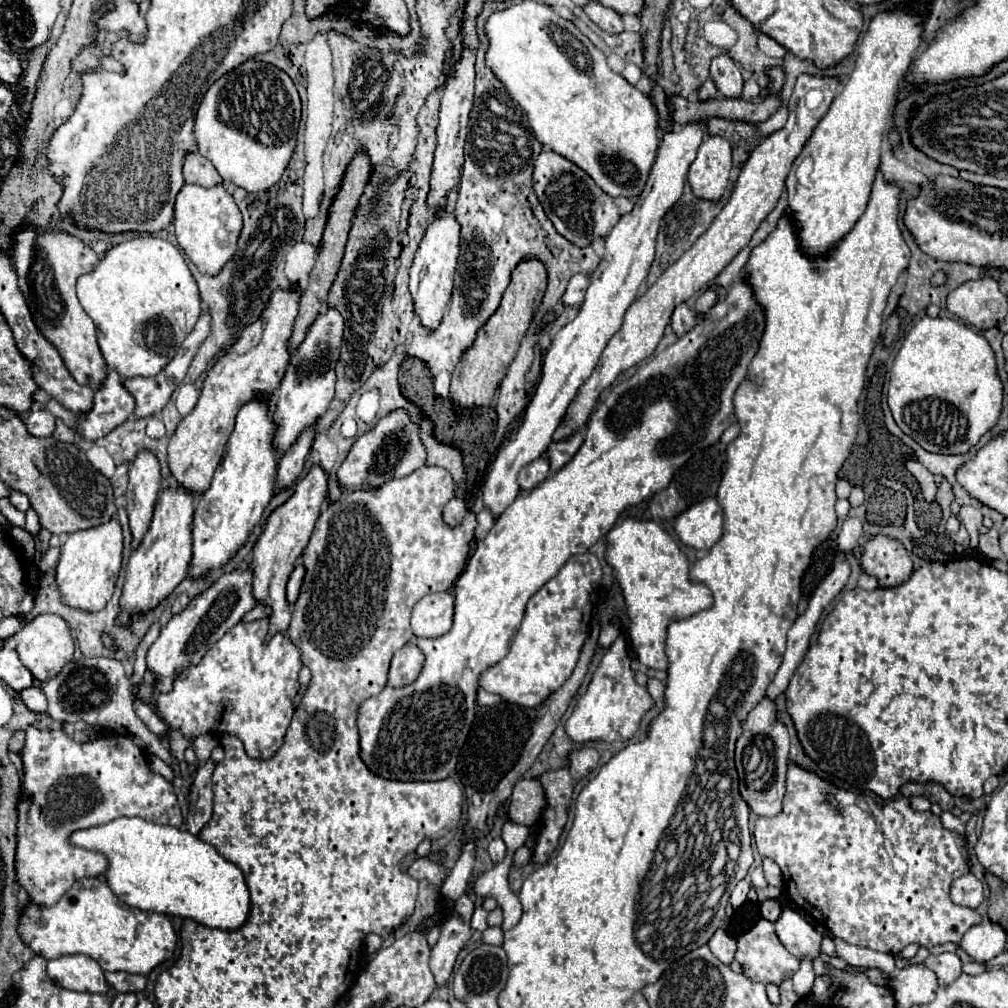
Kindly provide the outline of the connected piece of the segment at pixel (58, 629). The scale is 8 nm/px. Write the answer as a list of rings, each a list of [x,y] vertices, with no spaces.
[[[40,614],[34,620],[30,620],[28,624],[24,624],[14,634],[14,642],[16,642],[16,652],[20,656],[20,662],[40,682],[54,678],[64,668],[64,664],[68,664],[72,660],[72,654],[74,654],[72,632],[70,632],[68,624],[64,624],[64,620],[60,620],[60,616],[56,616],[56,614]]]

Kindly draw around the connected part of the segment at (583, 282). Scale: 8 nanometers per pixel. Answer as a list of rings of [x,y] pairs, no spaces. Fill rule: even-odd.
[[[584,274],[572,276],[572,280],[568,282],[568,288],[566,288],[564,296],[562,296],[562,304],[564,304],[564,306],[578,308],[578,306],[584,302],[584,294],[586,294],[588,284],[590,284],[588,276],[584,276]]]

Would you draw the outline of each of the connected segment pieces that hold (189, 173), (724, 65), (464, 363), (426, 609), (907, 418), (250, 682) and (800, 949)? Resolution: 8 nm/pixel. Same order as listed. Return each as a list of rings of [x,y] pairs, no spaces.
[[[198,152],[186,156],[184,180],[188,184],[200,184],[204,188],[212,188],[216,184],[222,184],[222,178],[216,172],[216,168],[212,166],[212,162],[208,158],[204,158],[202,154],[198,154]]]
[[[726,54],[716,56],[712,60],[710,76],[714,78],[716,88],[718,88],[718,92],[724,98],[740,98],[742,96],[742,74],[740,74],[740,66],[736,66],[732,62],[732,58],[728,58]]]
[[[524,260],[516,266],[512,272],[512,282],[508,290],[504,292],[502,304],[496,310],[496,314],[490,316],[486,326],[478,332],[478,338],[470,350],[464,352],[462,360],[452,372],[450,382],[450,402],[456,410],[456,414],[468,414],[470,408],[486,408],[492,404],[494,394],[500,386],[500,382],[506,376],[506,370],[510,362],[516,358],[518,346],[530,328],[530,322],[542,302],[542,296],[546,292],[546,268],[538,260]]]
[[[436,592],[424,596],[412,612],[412,632],[422,638],[438,638],[452,626],[454,616],[454,594]]]
[[[922,316],[906,334],[900,352],[892,364],[888,406],[900,430],[916,440],[924,450],[936,454],[964,454],[974,446],[984,432],[988,432],[1002,410],[1002,382],[996,374],[996,358],[990,344],[952,318]]]
[[[262,618],[262,620],[256,620],[256,622],[250,622],[250,624],[238,622],[238,624],[236,624],[236,626],[234,626],[234,628],[232,628],[222,640],[216,642],[216,646],[204,656],[202,664],[198,664],[198,666],[190,666],[190,668],[182,670],[182,672],[176,676],[172,692],[162,694],[162,692],[154,690],[156,704],[158,704],[158,708],[160,708],[162,716],[164,716],[164,720],[166,720],[174,730],[180,730],[186,738],[188,738],[188,736],[190,736],[190,738],[196,738],[196,736],[200,736],[200,734],[208,734],[208,732],[210,732],[210,734],[216,734],[216,732],[220,730],[220,732],[228,732],[228,734],[238,736],[238,738],[244,742],[246,754],[252,756],[252,758],[266,760],[266,758],[274,756],[274,754],[278,752],[278,748],[282,746],[282,738],[284,738],[286,728],[288,728],[288,724],[290,724],[290,720],[292,720],[292,714],[294,714],[294,696],[296,696],[296,692],[298,692],[298,688],[300,688],[300,684],[298,684],[298,672],[300,672],[302,662],[300,662],[300,652],[298,652],[298,648],[296,648],[288,638],[282,638],[280,634],[276,634],[268,644],[264,644],[264,636],[266,636],[266,632],[268,632],[268,620],[264,620],[264,618]]]
[[[784,908],[780,918],[774,922],[774,926],[780,942],[796,958],[802,958],[802,956],[816,958],[820,954],[822,936],[794,908]]]

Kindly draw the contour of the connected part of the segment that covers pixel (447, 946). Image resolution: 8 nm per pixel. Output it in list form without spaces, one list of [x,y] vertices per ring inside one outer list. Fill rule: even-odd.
[[[462,896],[454,904],[454,914],[442,924],[438,944],[432,948],[430,954],[430,970],[436,978],[438,988],[448,984],[456,956],[472,936],[470,930],[472,912],[474,912],[474,902],[468,896]]]

